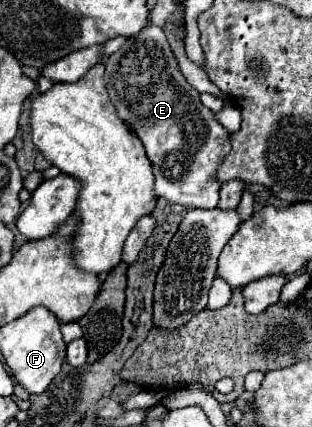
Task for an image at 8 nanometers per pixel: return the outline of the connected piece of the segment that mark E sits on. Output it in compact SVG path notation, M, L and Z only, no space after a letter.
M150 23L142 33L126 39L120 51L108 59L104 83L118 117L130 125L146 149L154 171L156 195L170 203L214 209L222 185L214 181L214 169L230 151L230 135L214 119L214 113L200 103L198 91L180 73L162 29Z

